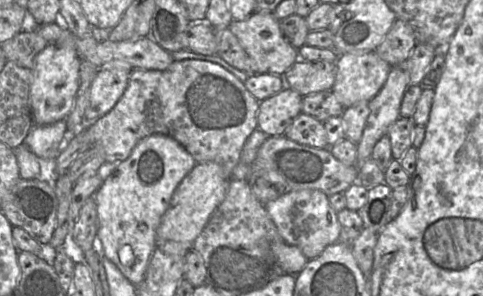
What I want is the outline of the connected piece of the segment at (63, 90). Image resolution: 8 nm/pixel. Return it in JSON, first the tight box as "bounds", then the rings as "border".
{"bounds":[30,46,81,125],"border":[[[47,46],[35,57],[30,85],[32,119],[36,125],[49,125],[65,120],[71,112],[80,86],[81,60],[71,47]]]}

